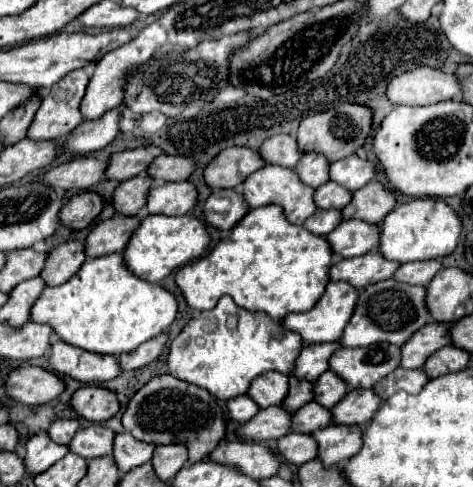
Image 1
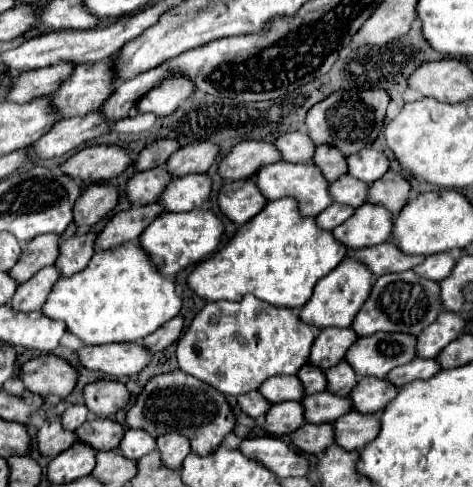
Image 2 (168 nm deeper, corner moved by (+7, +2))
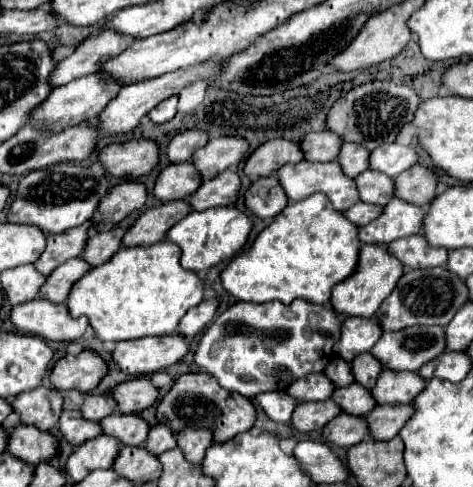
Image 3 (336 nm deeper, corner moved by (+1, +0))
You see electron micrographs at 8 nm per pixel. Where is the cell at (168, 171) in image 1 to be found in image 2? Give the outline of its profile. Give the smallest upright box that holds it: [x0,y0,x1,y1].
[167,142,221,176]

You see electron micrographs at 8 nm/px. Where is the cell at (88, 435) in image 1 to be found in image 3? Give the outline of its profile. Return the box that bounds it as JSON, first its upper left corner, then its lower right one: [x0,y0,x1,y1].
[101,414,149,446]

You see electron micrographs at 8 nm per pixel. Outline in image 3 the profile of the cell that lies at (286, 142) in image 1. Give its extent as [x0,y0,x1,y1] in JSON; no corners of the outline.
[299,130,341,162]

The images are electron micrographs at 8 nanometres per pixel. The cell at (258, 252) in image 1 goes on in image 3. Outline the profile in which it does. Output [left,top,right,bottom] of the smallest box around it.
[221,194,361,304]

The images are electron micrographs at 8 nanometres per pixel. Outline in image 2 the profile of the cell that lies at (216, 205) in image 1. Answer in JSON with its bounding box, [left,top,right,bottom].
[219,178,267,224]

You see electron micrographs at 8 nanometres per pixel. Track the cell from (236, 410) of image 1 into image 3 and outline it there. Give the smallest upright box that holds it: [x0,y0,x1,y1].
[255,392,297,422]

